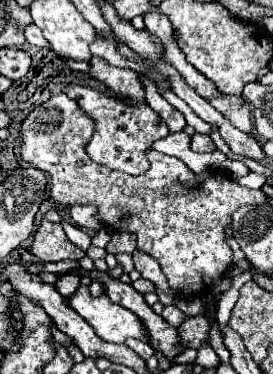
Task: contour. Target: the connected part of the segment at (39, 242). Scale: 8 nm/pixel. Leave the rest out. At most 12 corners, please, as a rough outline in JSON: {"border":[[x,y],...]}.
{"border":[[42,220],[30,250],[40,262],[82,260],[60,224]]}

